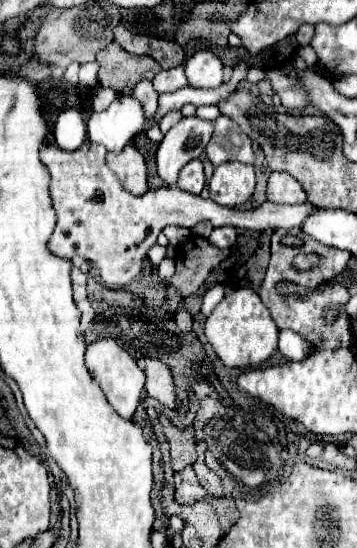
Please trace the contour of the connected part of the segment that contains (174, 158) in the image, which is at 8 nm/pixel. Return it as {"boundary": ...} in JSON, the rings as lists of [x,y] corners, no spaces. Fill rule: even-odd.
{"boundary":[[[184,117],[178,125],[174,125],[164,139],[158,145],[156,151],[156,167],[158,167],[158,177],[162,181],[178,181],[178,173],[184,163],[192,161],[194,157],[200,157],[200,153],[206,149],[208,141],[212,135],[212,121],[202,121],[200,117]]]}

